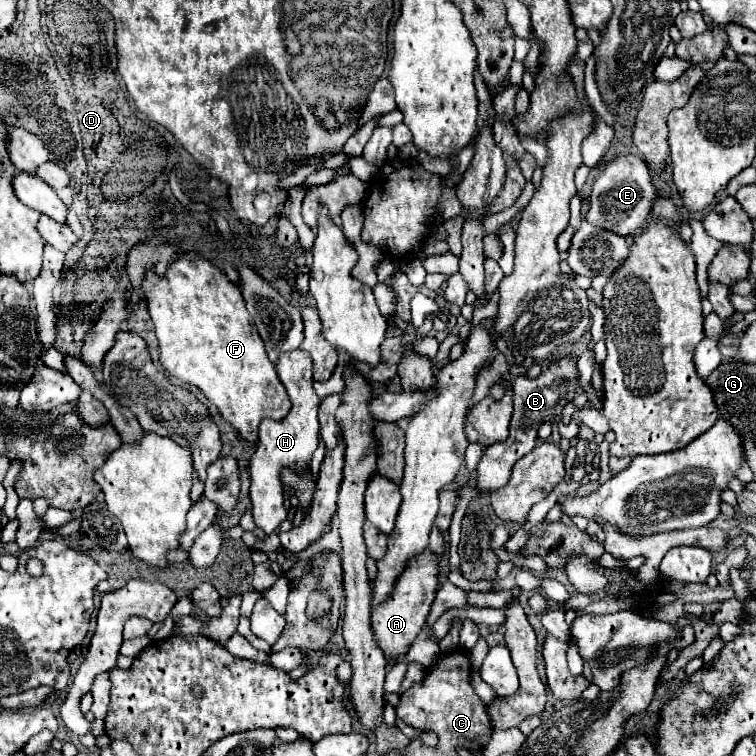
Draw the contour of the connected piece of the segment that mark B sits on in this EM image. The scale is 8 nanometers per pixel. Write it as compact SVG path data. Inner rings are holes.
M573 356L559 358L545 370L539 378L525 378L525 376L505 376L513 384L513 400L515 400L515 412L511 418L511 430L509 438L505 442L493 444L485 450L479 466L477 466L477 486L479 490L495 490L503 488L511 476L513 464L523 458L527 452L531 452L537 444L537 430L543 422L553 420L555 414L561 414L565 408L565 402L571 402L577 396L577 360Z

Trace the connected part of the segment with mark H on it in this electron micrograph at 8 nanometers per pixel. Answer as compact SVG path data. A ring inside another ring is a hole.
M297 348L283 352L279 360L275 362L277 376L283 382L289 400L293 404L291 412L287 418L281 422L273 420L263 420L261 430L259 430L259 442L255 448L255 454L251 458L251 502L253 502L253 518L259 528L265 530L265 534L271 534L285 518L285 498L283 498L283 484L279 480L281 468L291 466L297 470L305 470L311 462L311 454L315 452L319 444L319 420L317 420L317 410L319 410L319 396L313 390L313 360L309 352Z

